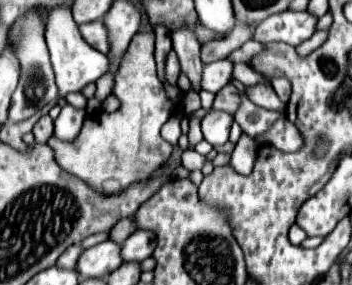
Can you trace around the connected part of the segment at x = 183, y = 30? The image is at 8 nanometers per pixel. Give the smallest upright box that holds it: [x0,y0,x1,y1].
[172,27,202,91]

